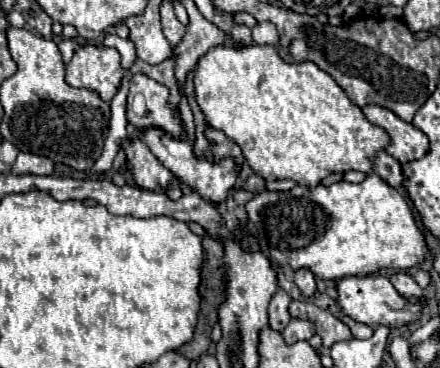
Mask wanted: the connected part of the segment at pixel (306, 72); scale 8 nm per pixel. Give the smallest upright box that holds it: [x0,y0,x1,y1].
[195,45,391,189]

